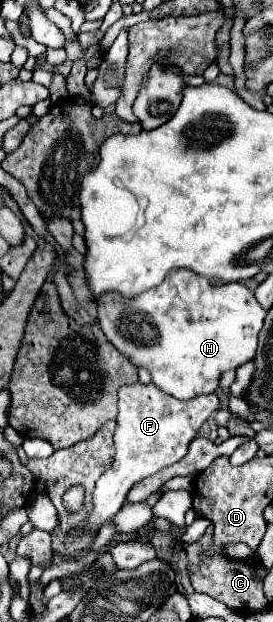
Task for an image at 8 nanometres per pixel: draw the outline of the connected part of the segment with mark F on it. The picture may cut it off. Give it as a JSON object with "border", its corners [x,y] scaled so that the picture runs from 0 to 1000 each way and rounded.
{"border":[[[487,617],[436,627],[436,666],[421,688],[421,736],[414,746],[355,772],[341,788],[341,817],[311,830],[304,846],[267,846],[245,855],[245,871],[282,871],[319,859],[355,859],[370,846],[407,839],[407,833],[443,820],[458,794],[524,768],[560,765],[604,749],[656,743],[685,730],[692,711],[722,701],[736,682],[810,656],[788,633],[736,633],[700,643],[648,643],[560,617]]]}

